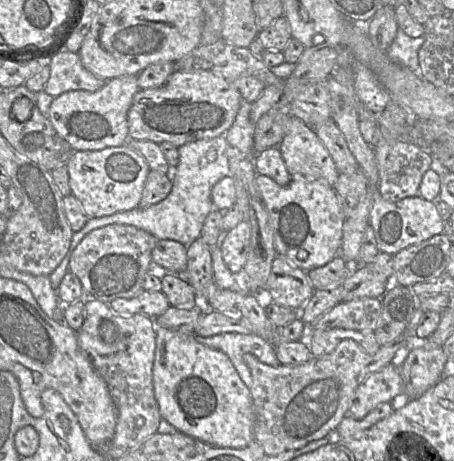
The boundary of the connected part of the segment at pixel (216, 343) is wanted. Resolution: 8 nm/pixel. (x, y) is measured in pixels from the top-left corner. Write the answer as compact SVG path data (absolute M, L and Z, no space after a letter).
M228 332L209 337L194 333L193 336L200 344L224 352L249 388L252 386L252 374L244 358L247 353L257 357L262 363L271 366L281 365L276 356L275 346L255 333Z

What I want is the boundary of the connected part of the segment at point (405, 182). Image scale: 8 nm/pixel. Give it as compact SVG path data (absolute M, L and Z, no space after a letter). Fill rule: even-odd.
M406 140L384 144L376 153L381 196L389 201L419 196L423 176L434 159L432 154Z

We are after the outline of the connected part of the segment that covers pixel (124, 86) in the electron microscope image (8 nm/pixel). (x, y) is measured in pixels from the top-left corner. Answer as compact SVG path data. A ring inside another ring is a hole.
M124 75L106 81L96 91L68 91L54 97L48 109L48 119L58 136L76 151L121 146L129 141L128 111L140 89L137 75Z

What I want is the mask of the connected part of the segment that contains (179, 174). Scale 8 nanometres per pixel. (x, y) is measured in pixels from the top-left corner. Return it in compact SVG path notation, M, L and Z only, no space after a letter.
M246 102L241 104L233 124L223 136L189 142L177 147L179 162L172 167L173 186L164 200L149 207L138 206L128 211L89 218L81 230L74 232L66 256L49 275L52 288L57 291L64 275L69 272L68 264L73 250L89 232L95 229L111 224L132 225L153 234L158 239L172 239L184 245L189 245L199 238L206 217L214 210L211 198L212 187L219 180L230 175L227 148L231 145L246 155L254 153L255 123L249 119L250 106L251 104Z

